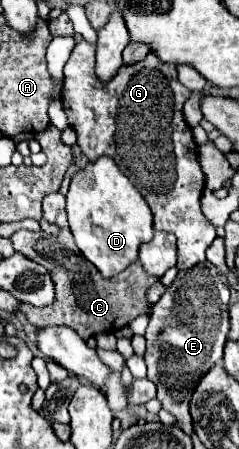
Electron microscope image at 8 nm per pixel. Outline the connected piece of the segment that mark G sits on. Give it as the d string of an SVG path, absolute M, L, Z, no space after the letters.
M88 42L76 44L70 54L70 60L64 66L64 86L62 86L62 104L68 116L68 124L78 134L78 146L88 156L90 162L96 162L100 156L112 158L120 172L130 178L130 182L140 190L148 202L154 216L154 230L170 232L178 238L178 272L204 262L206 248L216 238L216 228L202 214L202 190L204 190L204 172L198 164L196 142L192 138L190 126L184 120L182 106L190 98L190 90L180 84L176 76L176 66L156 62L154 54L148 54L144 62L134 66L122 66L112 82L100 82L94 74L94 46Z

